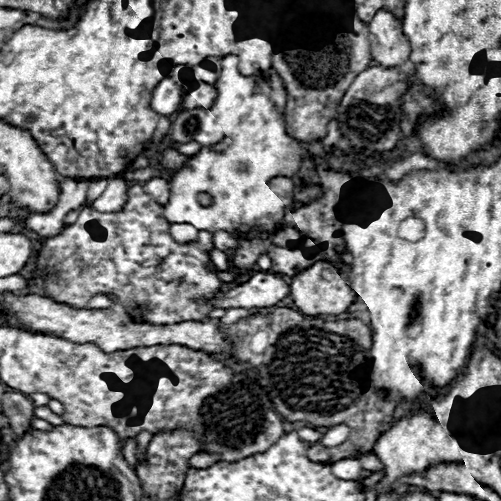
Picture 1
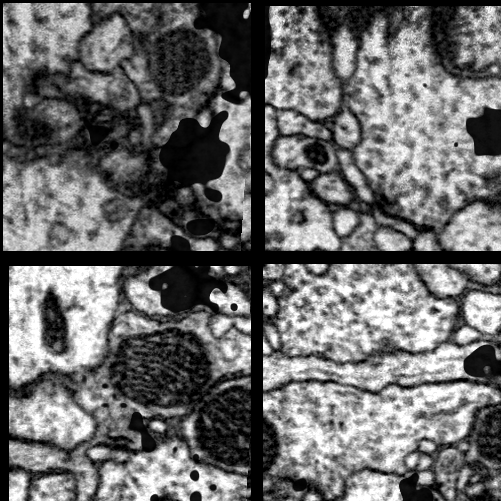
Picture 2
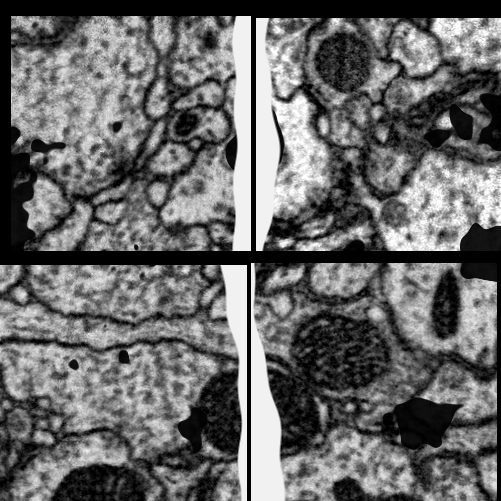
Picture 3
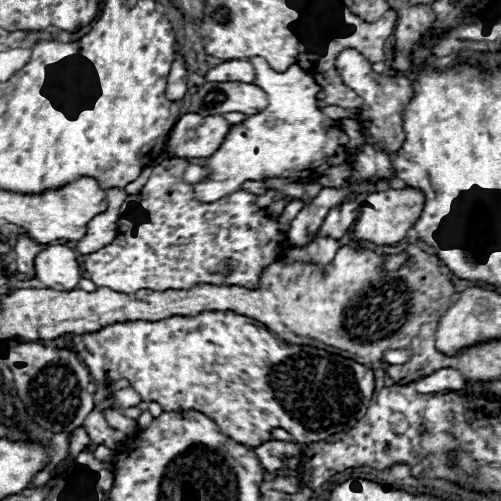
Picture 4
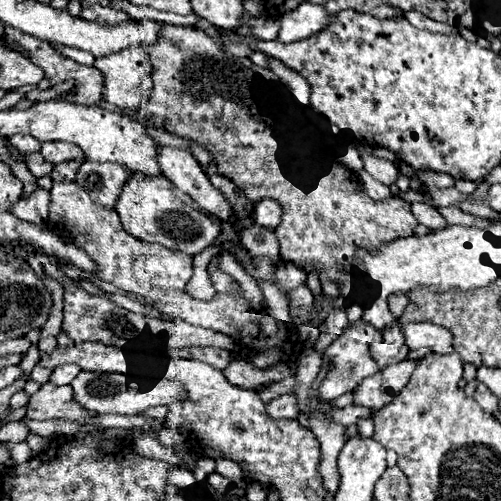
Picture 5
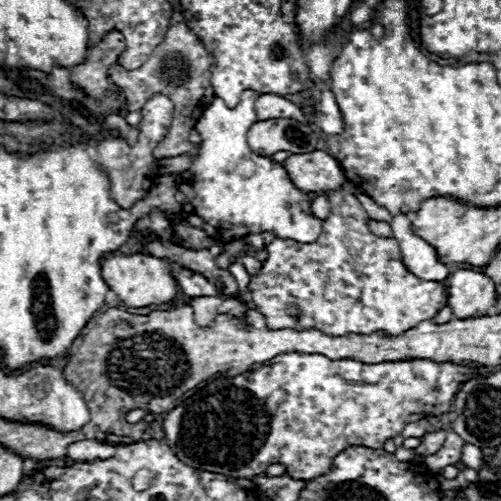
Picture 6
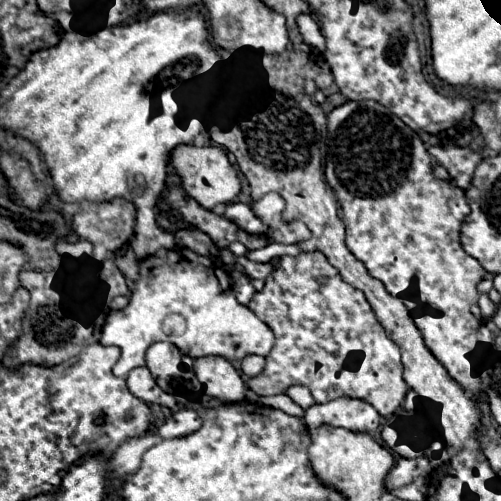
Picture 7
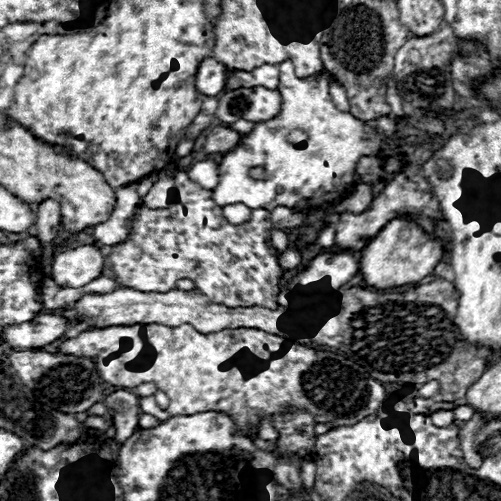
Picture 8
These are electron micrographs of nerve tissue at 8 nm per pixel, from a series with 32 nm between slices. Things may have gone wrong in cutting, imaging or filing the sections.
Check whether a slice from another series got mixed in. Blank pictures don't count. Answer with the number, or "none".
5

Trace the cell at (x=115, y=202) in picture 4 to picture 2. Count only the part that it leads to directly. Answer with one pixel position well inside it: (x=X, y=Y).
(x=443, y=282)

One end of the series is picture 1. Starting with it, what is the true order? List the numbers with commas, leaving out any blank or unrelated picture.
1, 8, 2, 3, 7, 6, 4

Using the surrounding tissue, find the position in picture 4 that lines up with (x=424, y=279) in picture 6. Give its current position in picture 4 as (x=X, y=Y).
(x=97, y=249)

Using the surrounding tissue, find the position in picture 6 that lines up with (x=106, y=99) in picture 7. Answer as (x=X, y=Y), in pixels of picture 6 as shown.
(x=24, y=245)

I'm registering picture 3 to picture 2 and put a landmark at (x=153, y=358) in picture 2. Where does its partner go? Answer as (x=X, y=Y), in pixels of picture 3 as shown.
(x=343, y=342)

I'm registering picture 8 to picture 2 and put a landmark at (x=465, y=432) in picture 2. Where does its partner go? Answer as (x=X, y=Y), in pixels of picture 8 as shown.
(x=108, y=377)

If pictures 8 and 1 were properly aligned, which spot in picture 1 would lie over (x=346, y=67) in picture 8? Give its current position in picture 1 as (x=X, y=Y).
(x=298, y=75)

